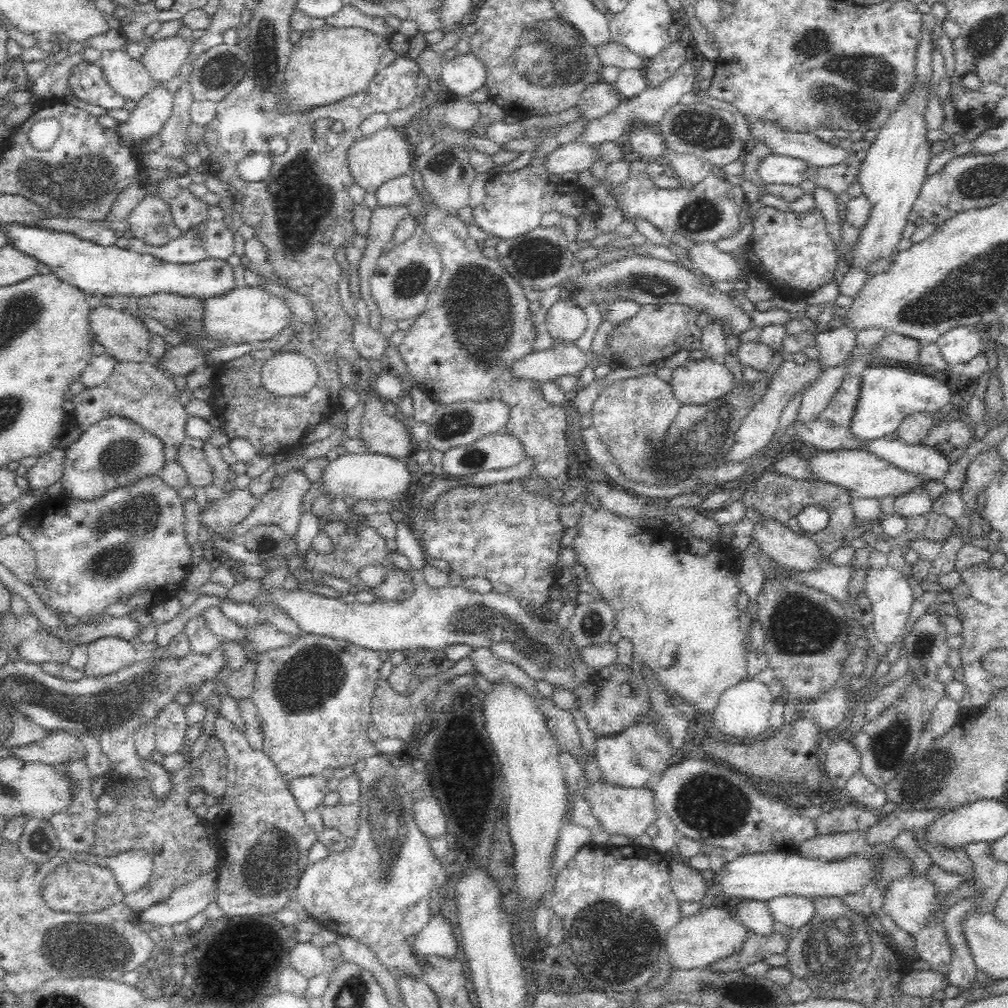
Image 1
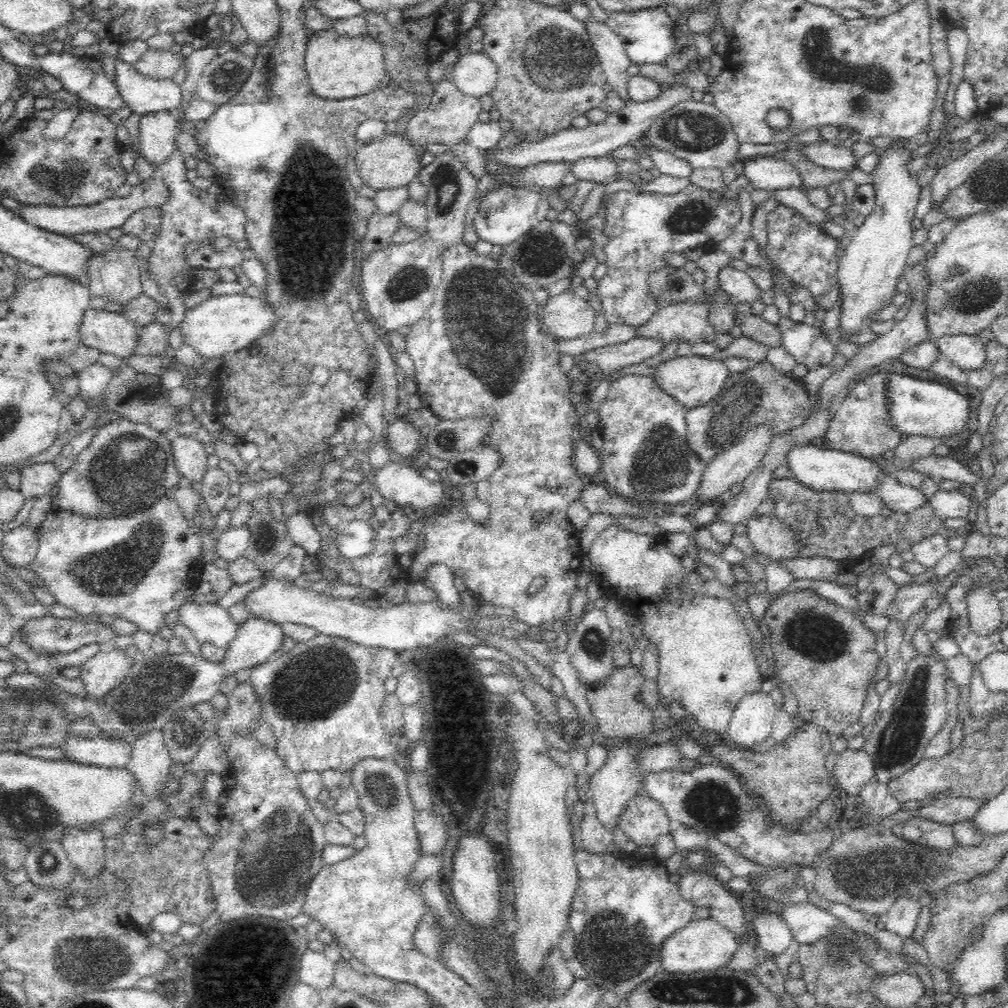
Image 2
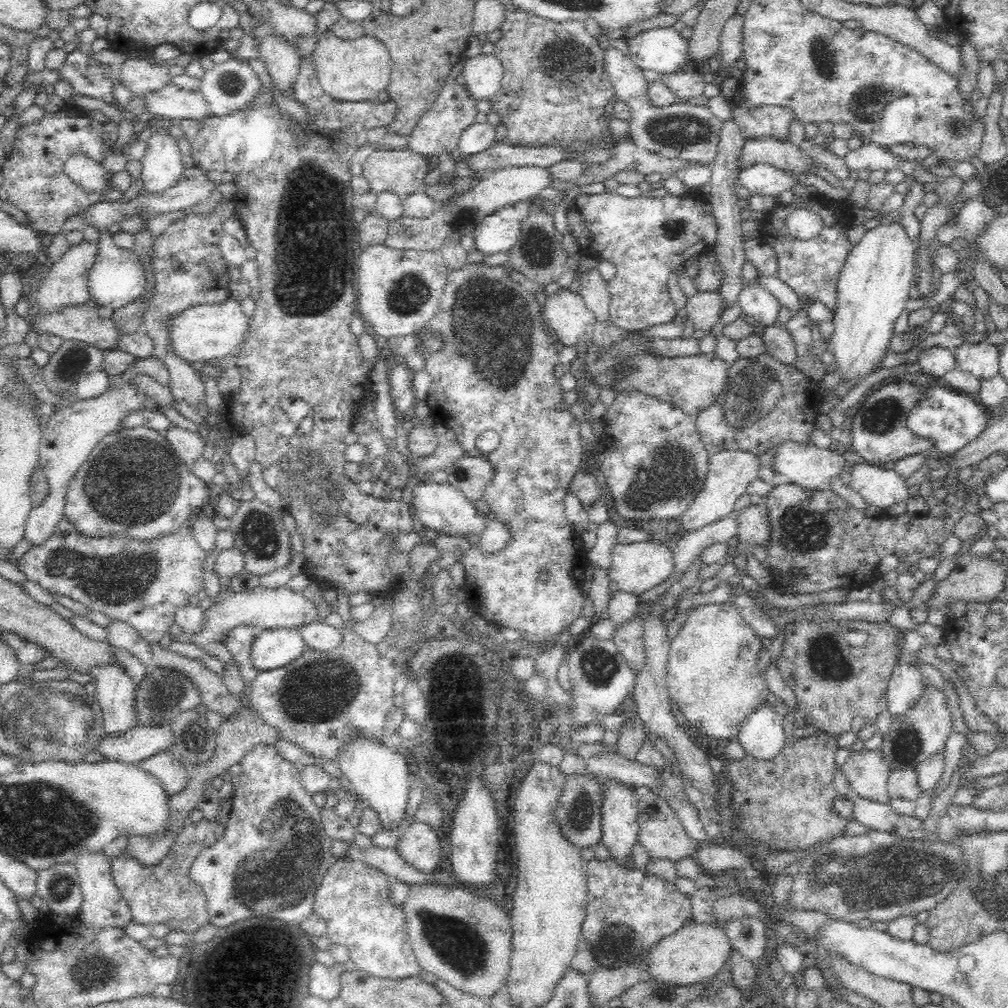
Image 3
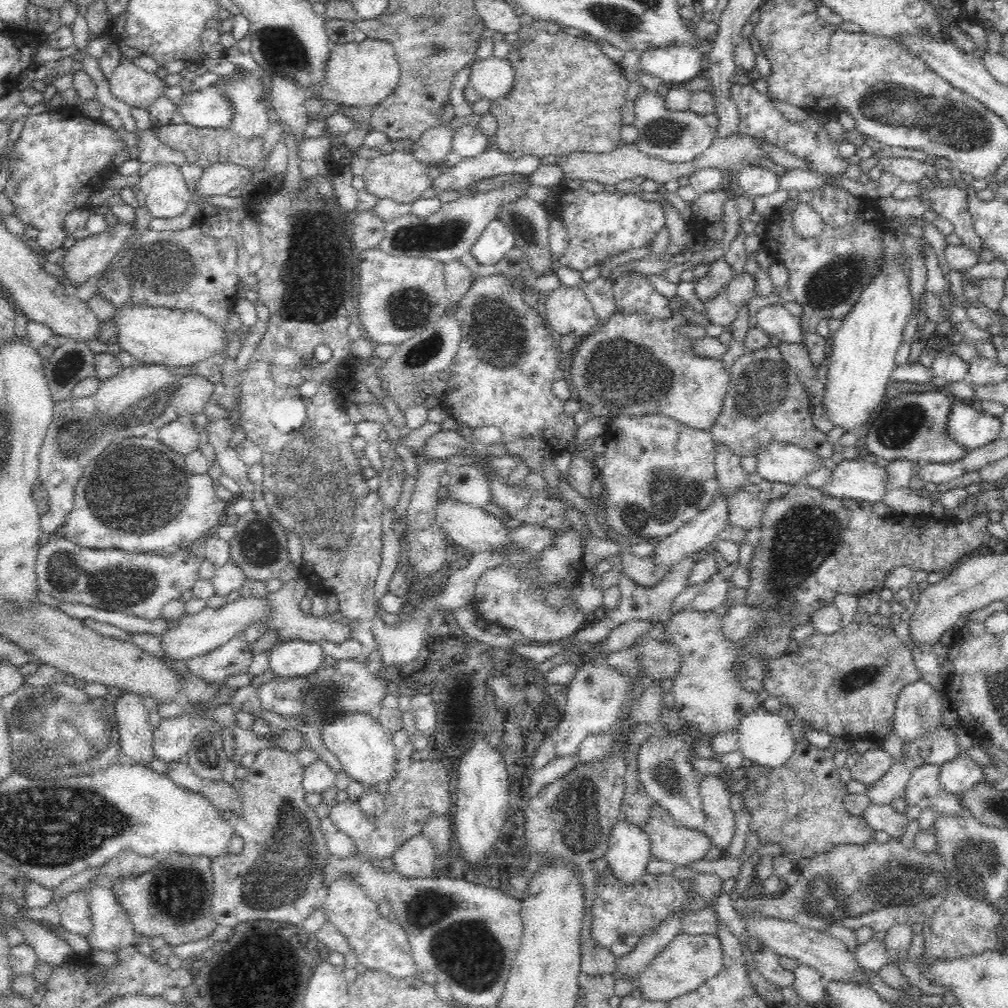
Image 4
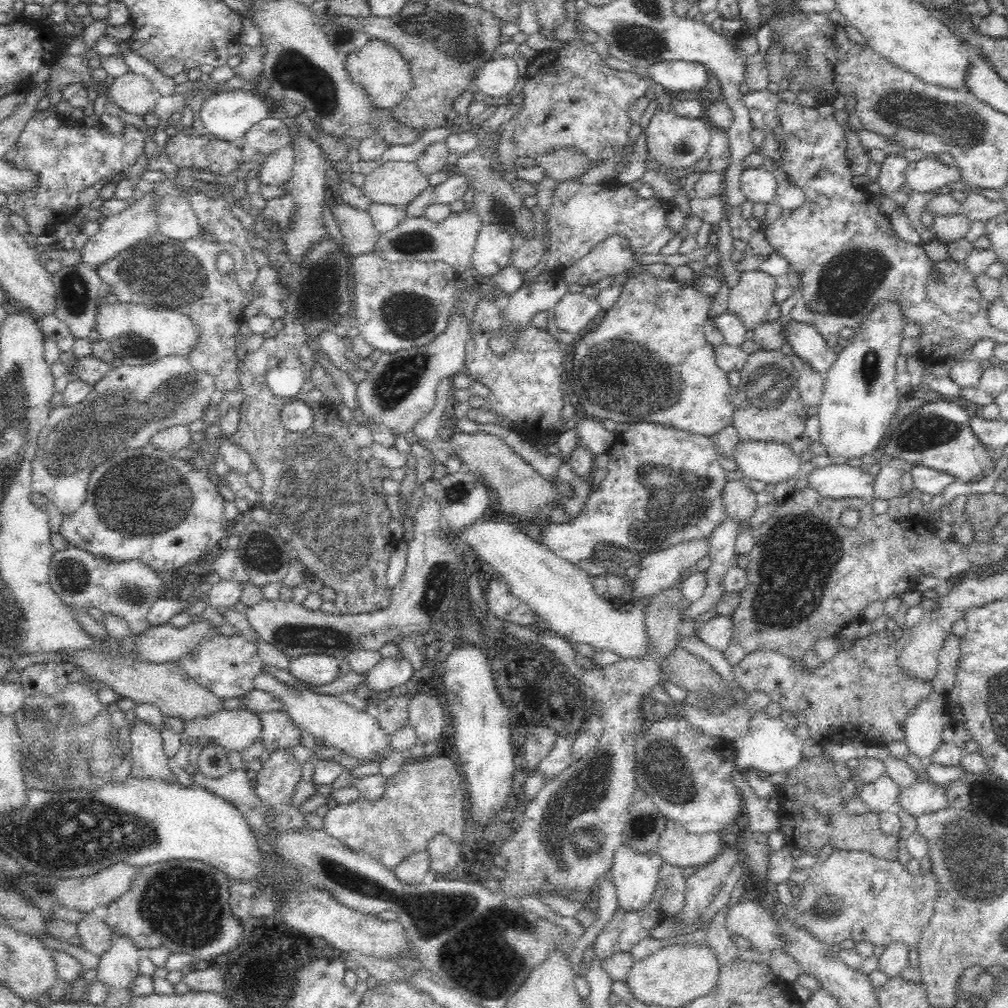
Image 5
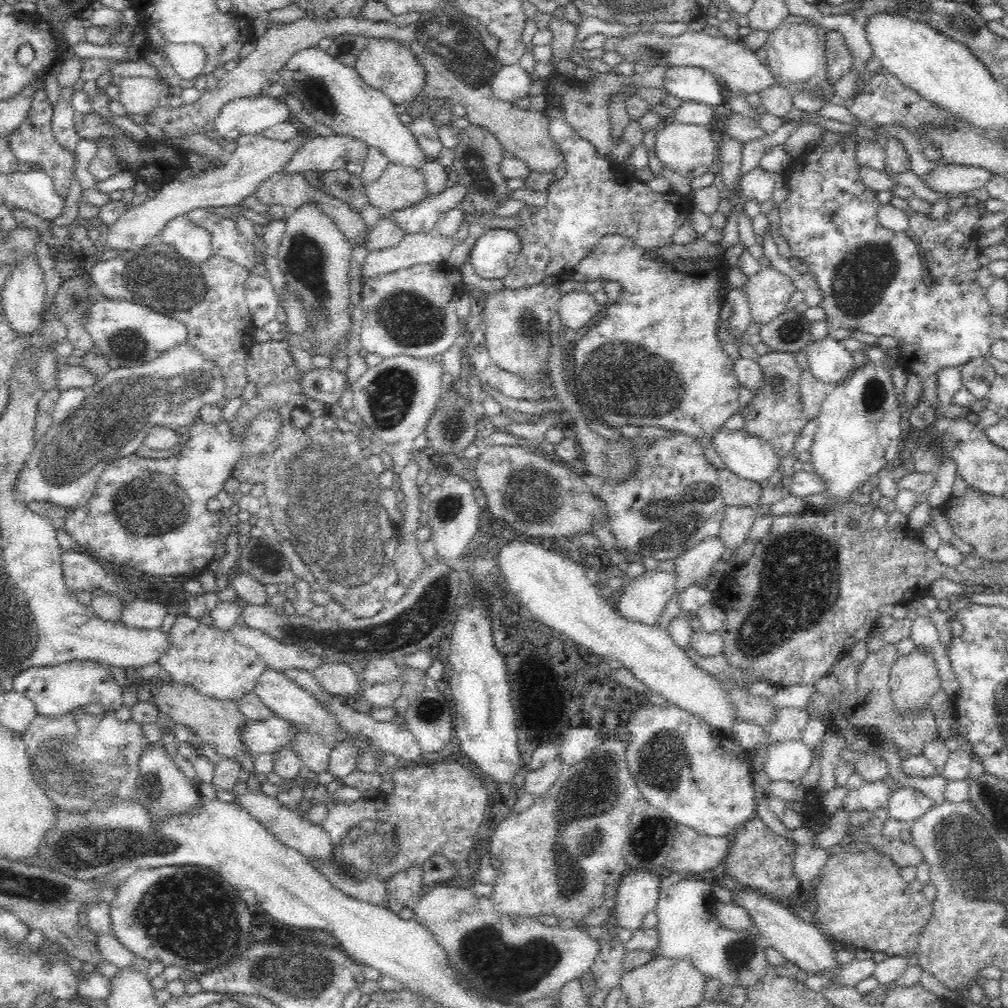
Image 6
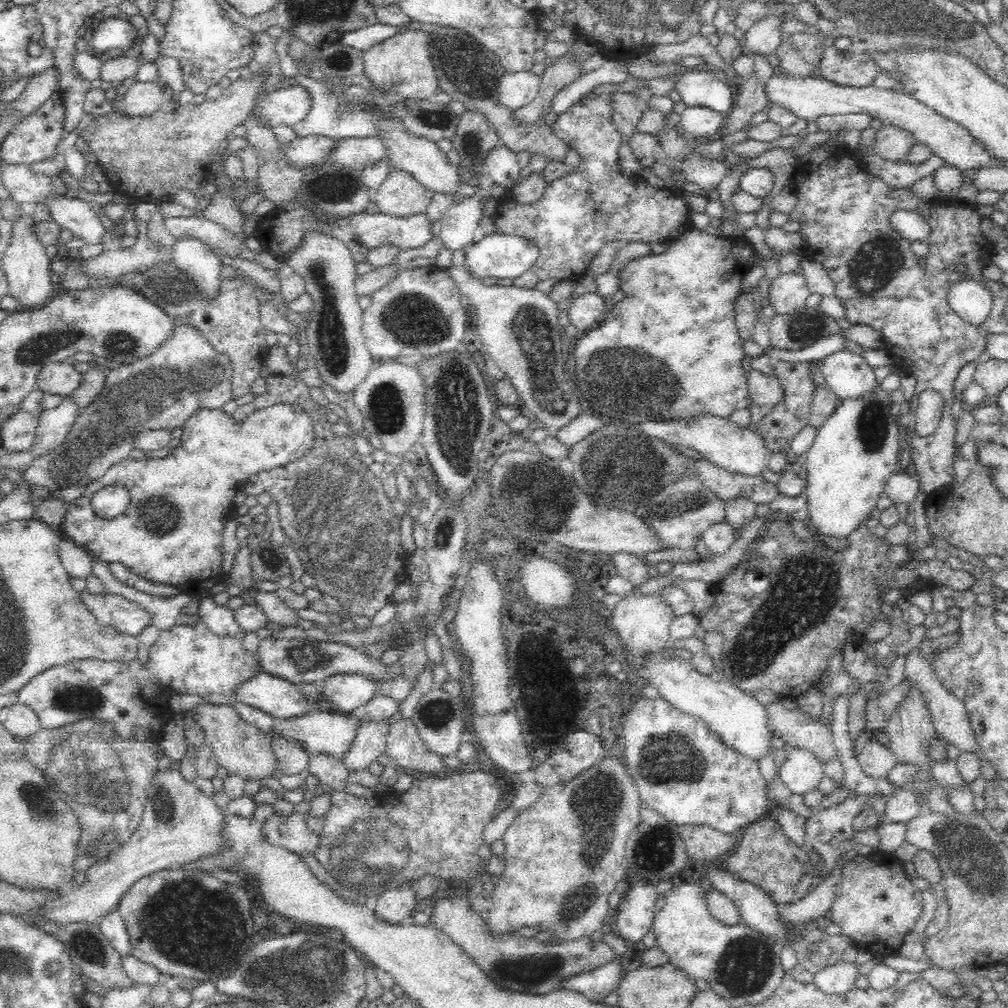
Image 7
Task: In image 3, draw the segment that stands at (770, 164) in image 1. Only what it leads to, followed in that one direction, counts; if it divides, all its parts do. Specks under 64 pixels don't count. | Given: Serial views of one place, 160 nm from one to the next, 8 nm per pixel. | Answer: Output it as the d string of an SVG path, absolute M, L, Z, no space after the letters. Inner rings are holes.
M768 164L750 165L748 169L742 169L739 183L751 195L758 196L778 196L784 190L792 190L796 186L796 180L788 172Z

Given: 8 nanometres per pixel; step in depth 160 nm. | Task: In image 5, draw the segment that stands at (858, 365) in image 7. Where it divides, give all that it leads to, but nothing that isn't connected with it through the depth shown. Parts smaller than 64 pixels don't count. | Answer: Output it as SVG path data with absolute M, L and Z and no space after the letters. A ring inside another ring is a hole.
M782 315L774 321L781 324L784 340L792 346L795 354L826 378L827 372L836 360L837 353L827 344L823 336L820 336L813 325Z

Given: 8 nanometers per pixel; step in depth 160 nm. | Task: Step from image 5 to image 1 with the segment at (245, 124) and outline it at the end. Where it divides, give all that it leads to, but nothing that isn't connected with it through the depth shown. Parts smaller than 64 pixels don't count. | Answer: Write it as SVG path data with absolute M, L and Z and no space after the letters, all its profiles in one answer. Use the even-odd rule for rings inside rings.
M123 49L104 50L97 66L112 91L122 96L125 102L140 102L144 94L156 86L141 60L133 60Z

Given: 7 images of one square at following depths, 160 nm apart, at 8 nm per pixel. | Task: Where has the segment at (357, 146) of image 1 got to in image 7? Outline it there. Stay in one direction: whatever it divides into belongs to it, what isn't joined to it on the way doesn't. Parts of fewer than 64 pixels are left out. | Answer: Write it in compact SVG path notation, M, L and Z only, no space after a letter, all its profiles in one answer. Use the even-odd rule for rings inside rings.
M390 170L384 182L372 193L382 214L412 216L426 212L433 192L409 172Z

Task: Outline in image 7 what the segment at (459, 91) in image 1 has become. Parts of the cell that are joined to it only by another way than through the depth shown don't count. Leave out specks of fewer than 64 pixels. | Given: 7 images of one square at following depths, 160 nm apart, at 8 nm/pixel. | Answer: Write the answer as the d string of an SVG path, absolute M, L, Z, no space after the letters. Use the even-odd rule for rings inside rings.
M531 71L505 73L497 87L498 103L513 111L532 103L539 94L541 78Z

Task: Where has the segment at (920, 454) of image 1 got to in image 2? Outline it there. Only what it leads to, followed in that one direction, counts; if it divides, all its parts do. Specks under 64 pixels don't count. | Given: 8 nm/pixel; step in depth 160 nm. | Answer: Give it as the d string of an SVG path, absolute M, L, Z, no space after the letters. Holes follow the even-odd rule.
M933 451L912 461L909 468L928 476L928 479L932 479L936 483L942 482L942 480L957 480L962 485L975 486L982 480L980 475L976 475L970 469L962 466L951 454L940 456L940 454L934 454Z

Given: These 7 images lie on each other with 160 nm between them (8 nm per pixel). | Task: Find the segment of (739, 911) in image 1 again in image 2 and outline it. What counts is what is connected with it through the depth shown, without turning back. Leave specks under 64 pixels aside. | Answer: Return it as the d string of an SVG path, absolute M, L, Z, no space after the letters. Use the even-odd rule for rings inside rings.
M767 909L762 910L761 914L754 914L752 930L758 940L758 948L776 957L780 956L794 940L792 932L780 916Z

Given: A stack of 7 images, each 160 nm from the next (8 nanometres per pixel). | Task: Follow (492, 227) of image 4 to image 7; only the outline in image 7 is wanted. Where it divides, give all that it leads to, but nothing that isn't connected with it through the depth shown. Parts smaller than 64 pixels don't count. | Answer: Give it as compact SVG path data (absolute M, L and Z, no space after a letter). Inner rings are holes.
M492 233L488 236L479 235L466 248L465 265L469 273L478 279L497 278L500 282L509 283L513 278L526 272L535 262L539 252L524 237L508 235L508 233Z

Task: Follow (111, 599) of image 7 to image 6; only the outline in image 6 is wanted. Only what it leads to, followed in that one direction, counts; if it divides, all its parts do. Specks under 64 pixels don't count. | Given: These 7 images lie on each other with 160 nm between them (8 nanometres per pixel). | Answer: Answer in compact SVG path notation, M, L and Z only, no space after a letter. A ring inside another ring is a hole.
M139 599L130 607L123 607L120 617L128 629L159 629L166 615L164 604Z

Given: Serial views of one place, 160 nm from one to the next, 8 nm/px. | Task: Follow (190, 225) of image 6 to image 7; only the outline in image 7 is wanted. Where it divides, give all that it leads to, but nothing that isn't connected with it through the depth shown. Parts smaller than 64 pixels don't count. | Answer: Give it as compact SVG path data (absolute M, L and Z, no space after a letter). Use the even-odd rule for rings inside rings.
M176 236L178 240L171 244L172 261L190 281L203 292L203 296L216 298L219 291L219 272L222 260L209 244L188 236Z

